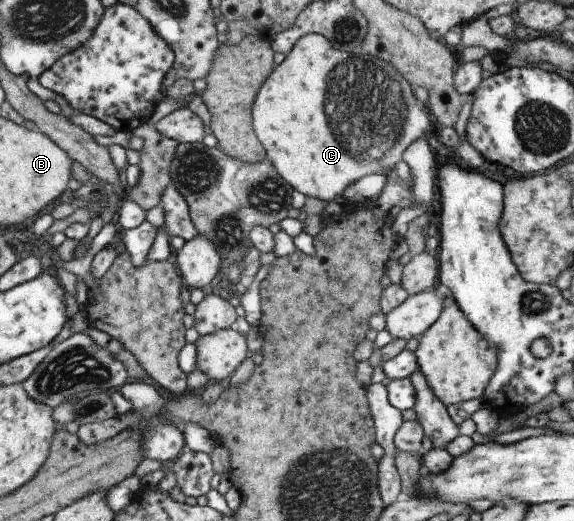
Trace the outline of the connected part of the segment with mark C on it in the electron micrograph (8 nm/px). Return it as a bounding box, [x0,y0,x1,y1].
[251,33,430,201]

